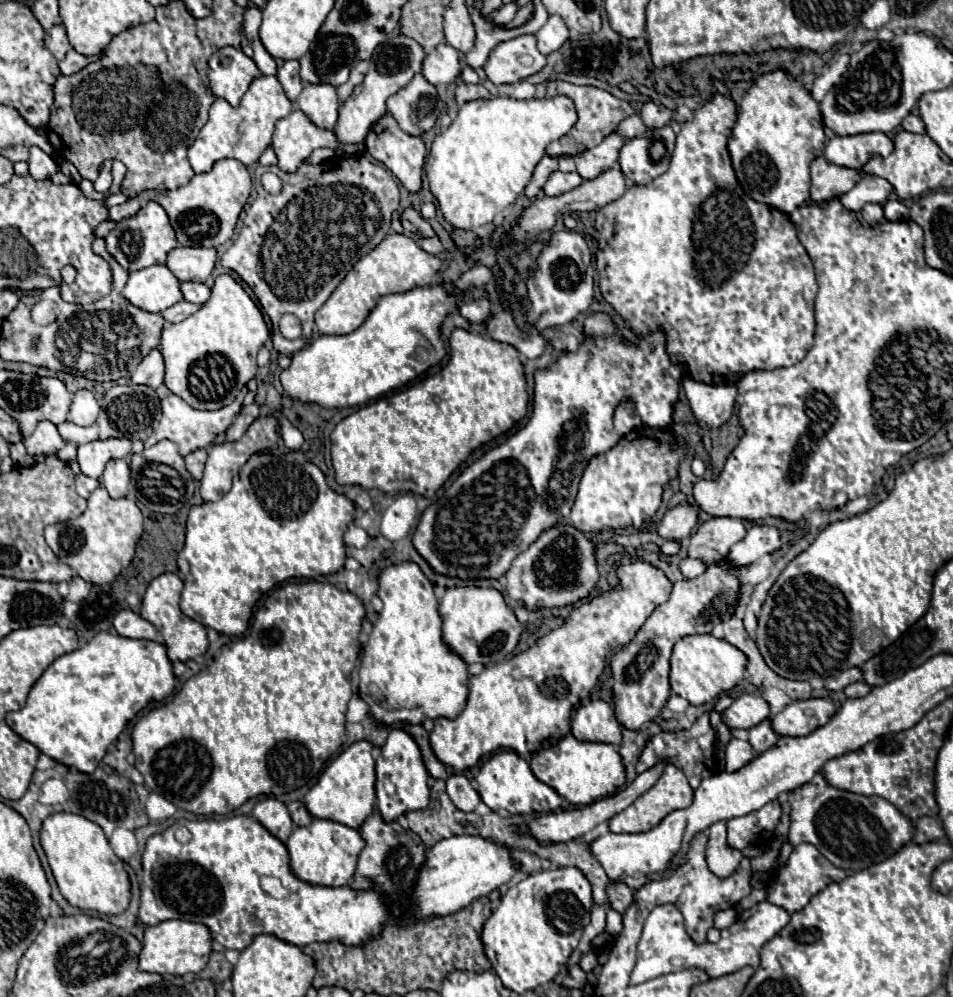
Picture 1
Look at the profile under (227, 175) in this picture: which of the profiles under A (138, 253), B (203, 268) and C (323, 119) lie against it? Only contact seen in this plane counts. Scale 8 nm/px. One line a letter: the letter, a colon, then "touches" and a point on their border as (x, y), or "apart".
A: touches (164, 211)
B: touches (200, 245)
C: apart

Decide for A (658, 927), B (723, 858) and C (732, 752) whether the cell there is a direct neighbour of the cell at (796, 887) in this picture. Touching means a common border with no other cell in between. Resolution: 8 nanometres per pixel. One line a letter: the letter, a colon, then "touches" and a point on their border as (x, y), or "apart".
A: touches (778, 905)
B: apart
C: apart

